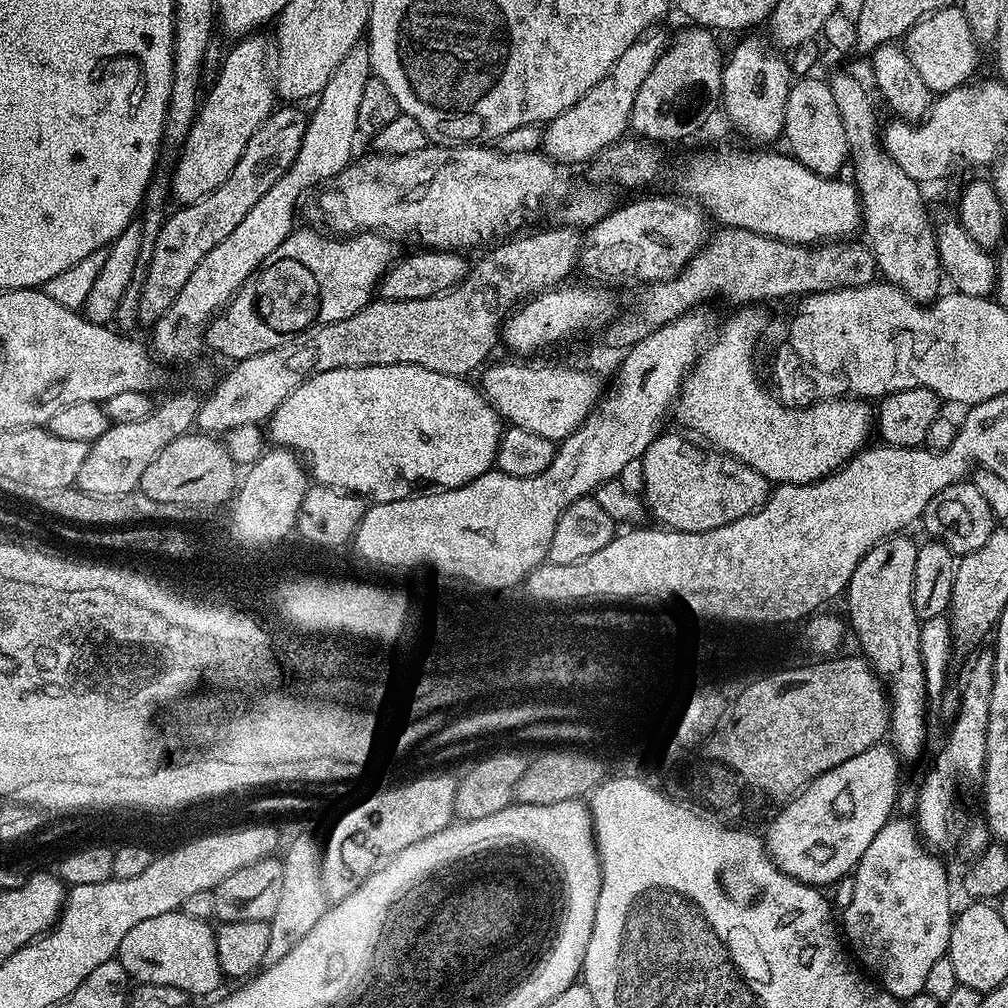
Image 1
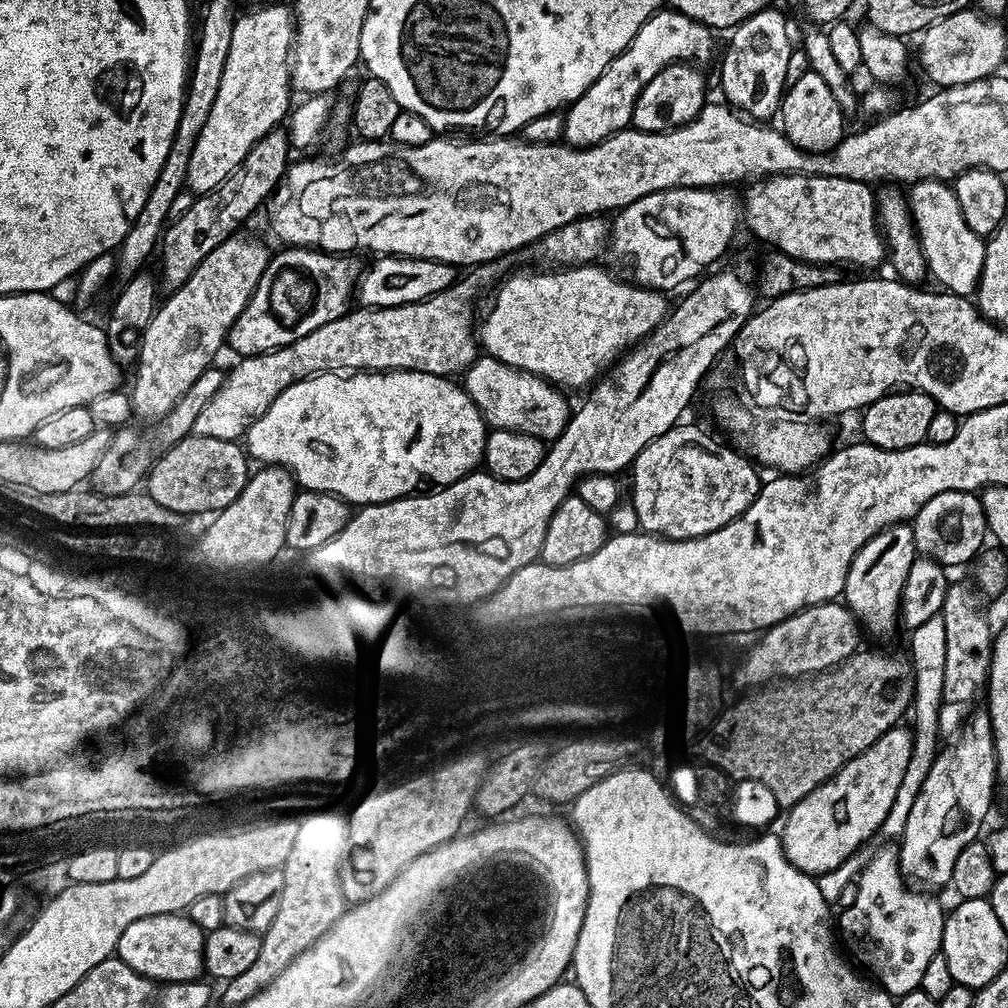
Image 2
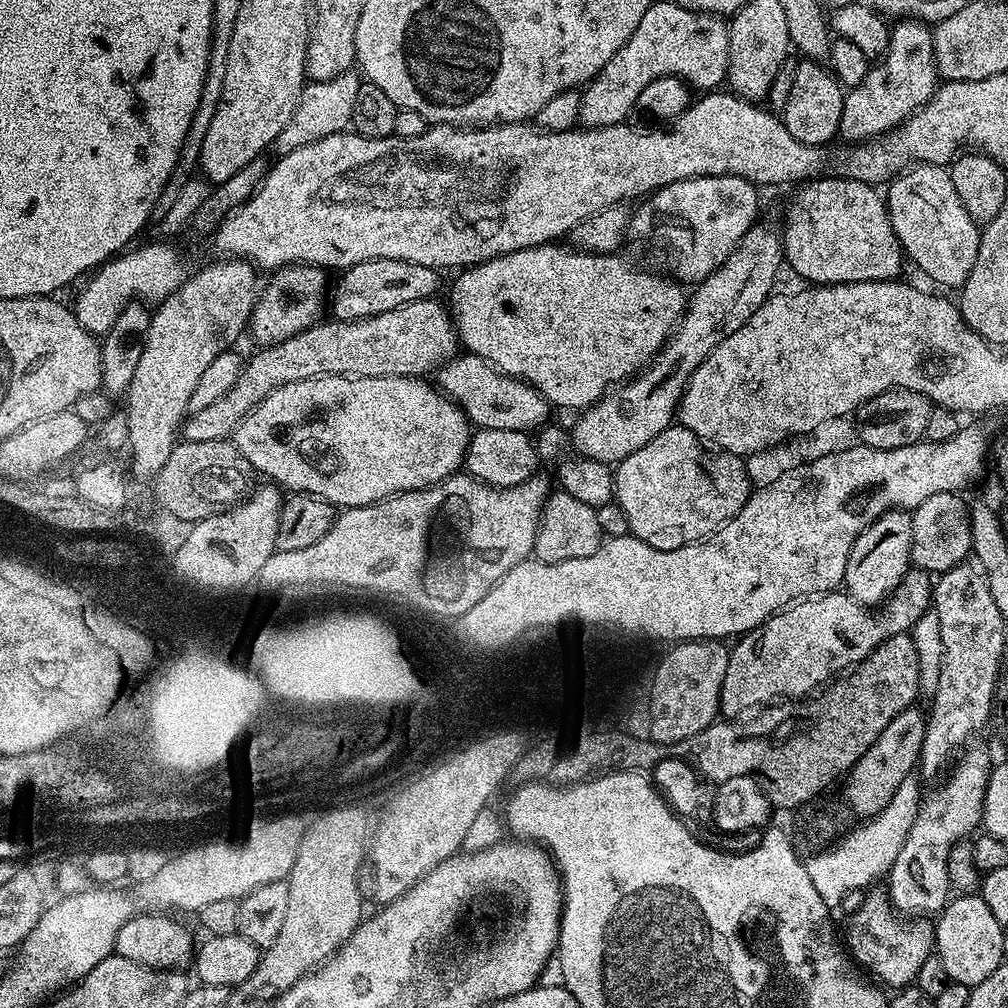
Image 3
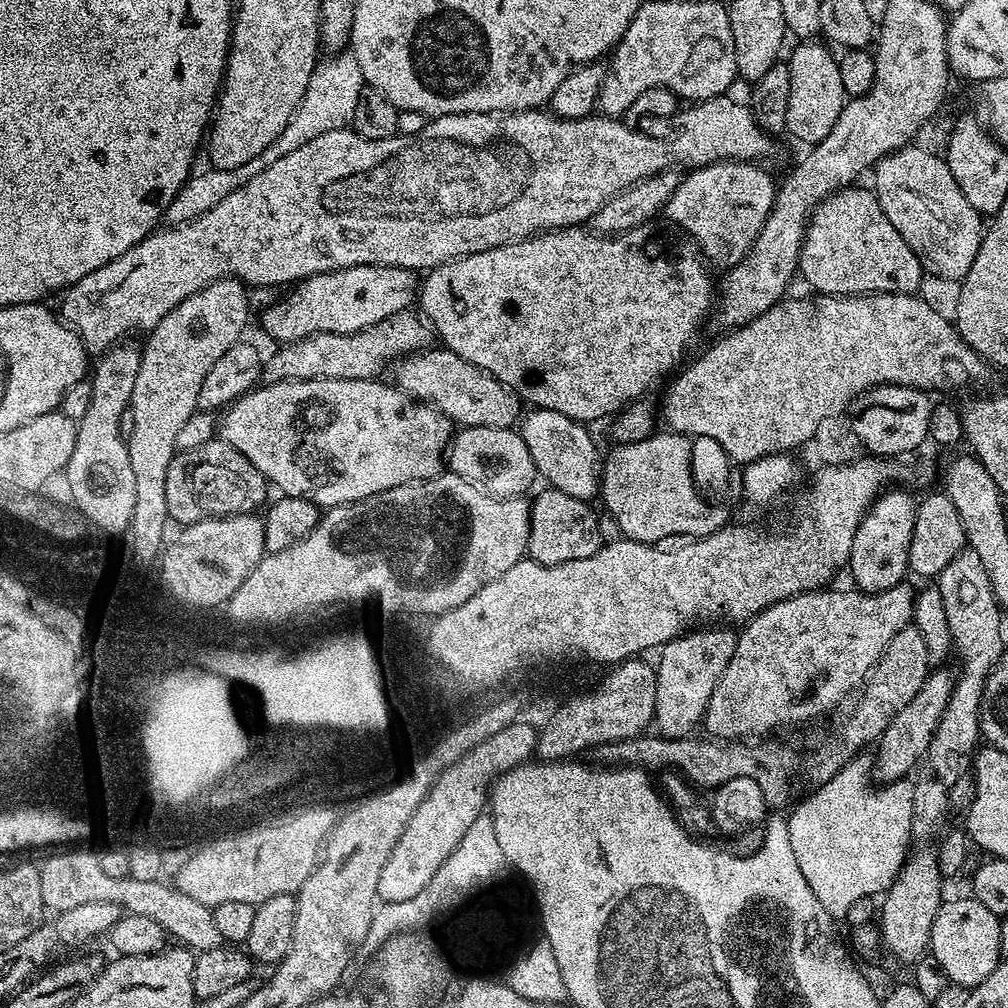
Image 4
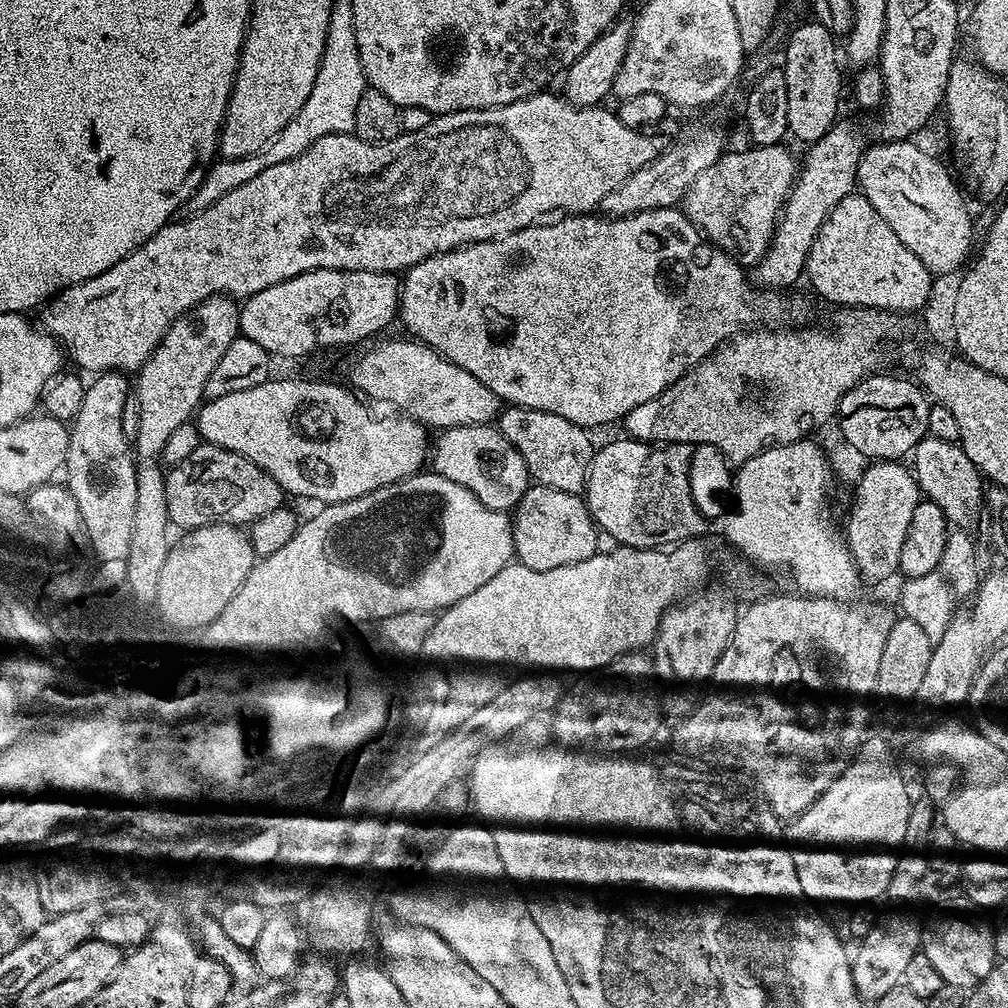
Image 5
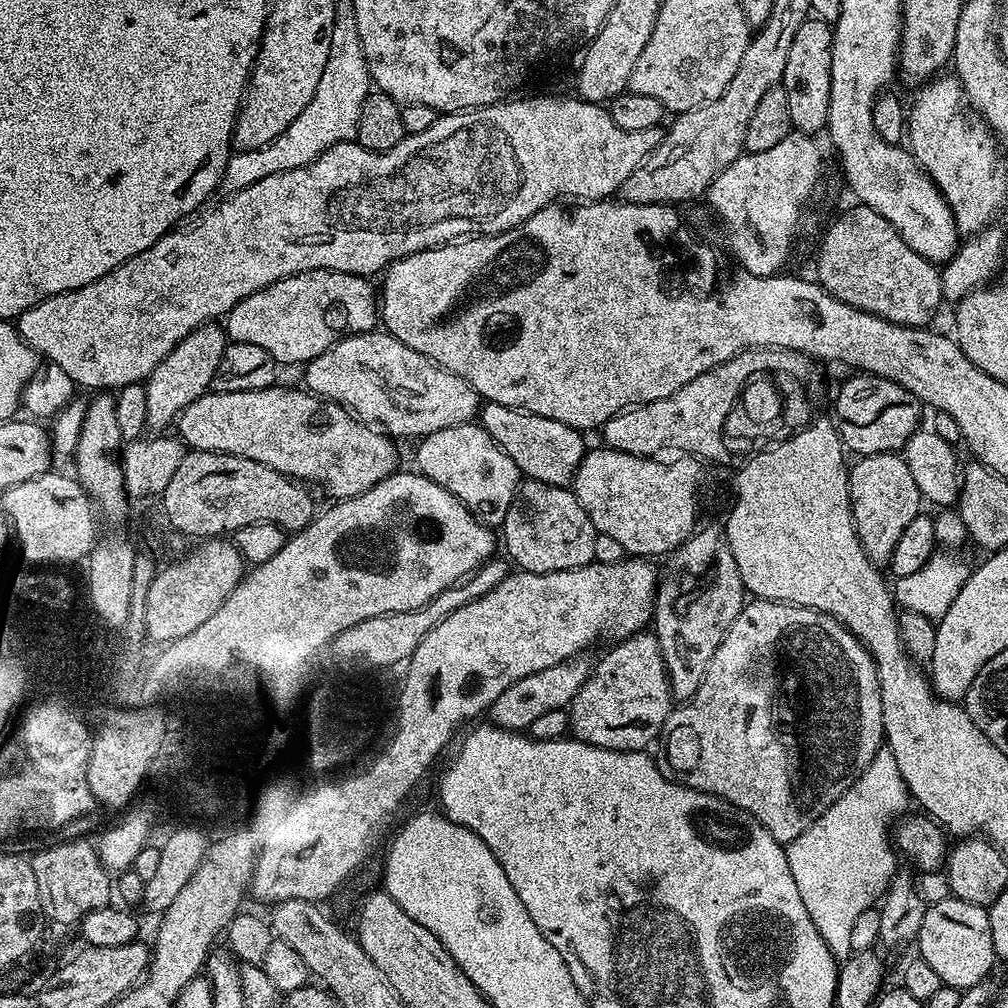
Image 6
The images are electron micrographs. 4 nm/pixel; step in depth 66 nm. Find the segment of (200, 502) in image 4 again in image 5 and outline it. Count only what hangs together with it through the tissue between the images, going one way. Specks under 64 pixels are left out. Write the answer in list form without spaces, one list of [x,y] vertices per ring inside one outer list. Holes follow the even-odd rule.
[[[207,442],[198,445],[186,462],[171,465],[164,480],[169,518],[180,530],[211,524],[251,526],[258,518],[262,518],[262,514],[278,510],[286,500],[284,489],[274,482],[274,478],[270,478],[266,470],[239,452],[231,452],[219,444]]]

